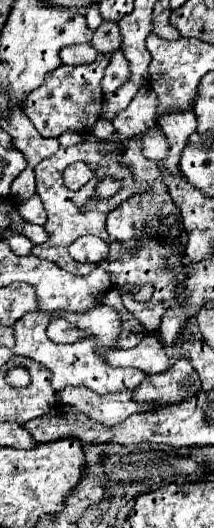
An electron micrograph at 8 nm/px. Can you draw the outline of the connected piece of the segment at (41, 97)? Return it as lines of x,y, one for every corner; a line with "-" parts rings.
98,55
94,63
84,63
78,67
60,65
48,79
24,99
24,113
34,123
34,127
44,137
60,137
64,131
90,131
96,119
100,119
102,109
102,91
100,81
104,69
108,67
110,57

